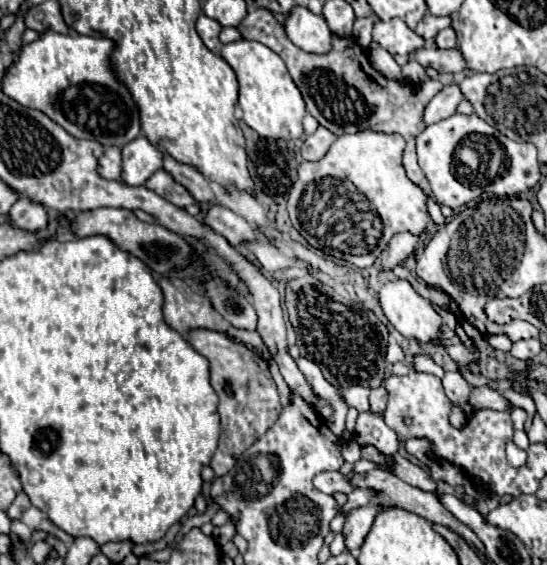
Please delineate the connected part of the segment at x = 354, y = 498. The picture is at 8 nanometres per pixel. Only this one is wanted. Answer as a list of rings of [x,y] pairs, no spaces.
[[[357,488],[357,490],[353,490],[353,492],[349,494],[349,498],[347,498],[345,506],[341,506],[341,510],[339,510],[339,512],[347,514],[347,512],[351,512],[351,510],[359,508],[359,506],[369,506],[371,496],[373,496],[373,492],[371,492],[371,490],[359,490],[359,488]]]

